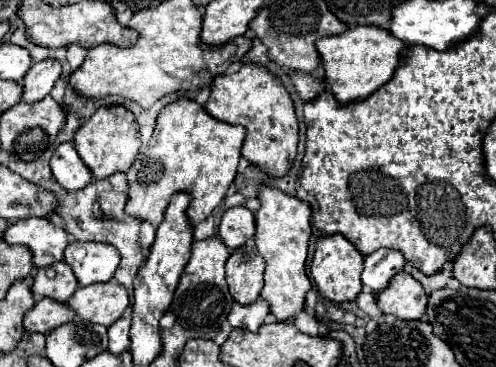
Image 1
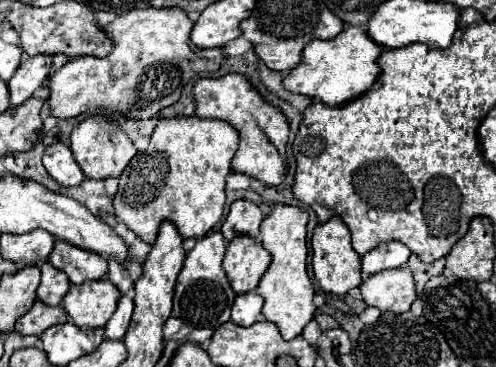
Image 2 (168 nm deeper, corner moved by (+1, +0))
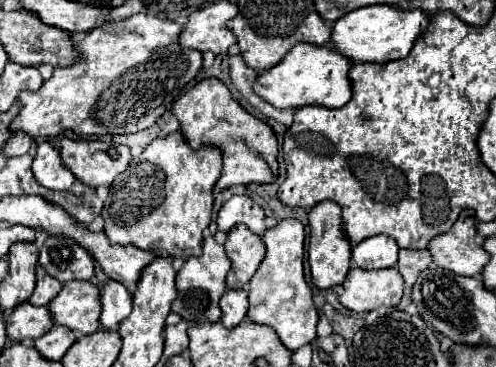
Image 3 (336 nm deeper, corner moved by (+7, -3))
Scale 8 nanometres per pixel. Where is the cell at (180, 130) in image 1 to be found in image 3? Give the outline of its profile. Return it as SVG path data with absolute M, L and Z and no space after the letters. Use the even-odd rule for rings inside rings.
M181 131L171 133L167 137L153 139L147 149L131 159L129 167L117 175L117 179L111 183L109 199L105 201L105 211L101 217L105 219L105 233L109 237L109 243L119 245L135 245L145 251L163 253L171 257L191 257L193 253L175 253L175 245L179 249L197 249L197 255L201 253L201 241L203 241L203 229L211 221L213 211L213 185L219 179L221 173L221 149L215 145L203 145L199 149L193 149Z

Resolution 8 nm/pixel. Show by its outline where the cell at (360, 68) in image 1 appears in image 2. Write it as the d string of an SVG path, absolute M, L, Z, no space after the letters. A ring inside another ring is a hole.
M355 26L343 30L331 40L311 40L303 48L299 66L289 70L289 74L283 78L283 88L293 94L319 98L329 106L341 106L343 102L361 96L373 84L375 76L379 76L379 54L379 46L371 44L371 40L367 40L367 32Z

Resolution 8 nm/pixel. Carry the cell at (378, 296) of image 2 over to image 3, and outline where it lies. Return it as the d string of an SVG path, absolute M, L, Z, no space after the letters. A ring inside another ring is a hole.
M353 267L343 283L339 301L357 313L367 313L377 307L397 307L403 297L403 277L391 267L387 271L365 271Z

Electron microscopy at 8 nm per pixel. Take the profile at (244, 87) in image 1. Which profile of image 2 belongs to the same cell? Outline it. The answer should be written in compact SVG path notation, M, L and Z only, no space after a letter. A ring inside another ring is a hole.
M227 74L221 78L201 78L195 88L195 116L219 118L239 132L239 148L231 160L231 170L253 176L269 186L279 186L285 178L285 146L289 138L287 118L267 104L243 74Z

